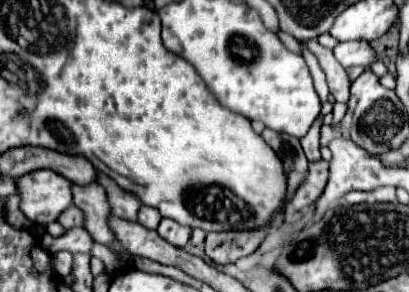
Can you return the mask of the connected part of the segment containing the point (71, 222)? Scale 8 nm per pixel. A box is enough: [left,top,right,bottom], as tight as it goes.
[58,205,82,229]

